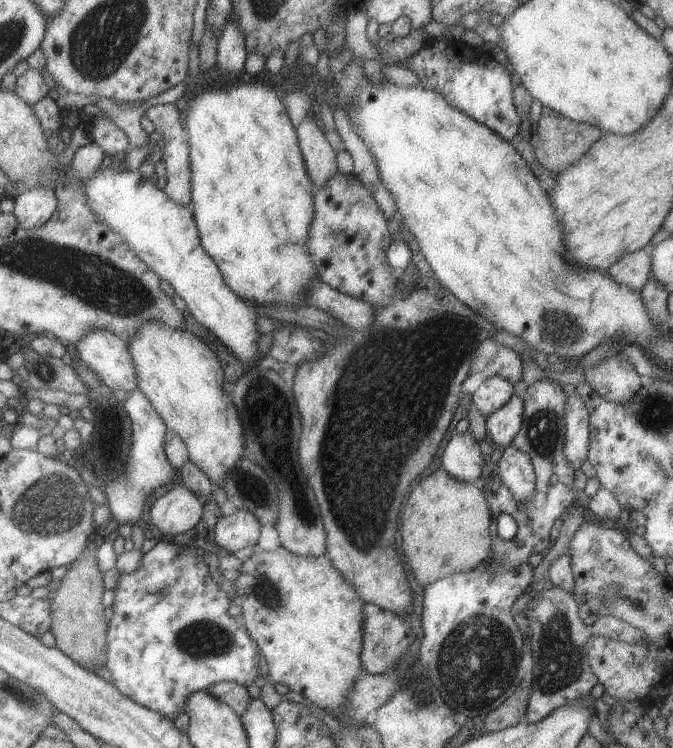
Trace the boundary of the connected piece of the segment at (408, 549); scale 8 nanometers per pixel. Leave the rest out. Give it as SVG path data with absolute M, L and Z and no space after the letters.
M443 469L435 470L431 476L421 478L407 496L407 506L401 512L401 538L407 564L413 570L413 578L422 586L455 572L473 569L477 564L491 558L492 543L489 528L493 517L479 485L456 480Z

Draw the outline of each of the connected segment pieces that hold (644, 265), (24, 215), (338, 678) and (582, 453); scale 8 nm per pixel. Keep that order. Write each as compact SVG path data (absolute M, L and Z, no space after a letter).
M645 250L624 255L611 264L605 273L613 283L624 285L631 291L640 292L650 278L650 259Z
M42 185L17 193L13 200L12 214L23 229L42 226L57 207L55 190Z
M281 546L273 552L256 548L256 551L241 564L239 576L234 583L236 604L241 608L239 620L254 646L265 658L271 681L302 694L307 703L315 704L336 719L346 691L353 680L363 672L359 652L364 603L354 589L342 580L324 555L295 555Z
M566 396L564 405L564 456L573 470L580 468L588 450L588 413L582 399Z

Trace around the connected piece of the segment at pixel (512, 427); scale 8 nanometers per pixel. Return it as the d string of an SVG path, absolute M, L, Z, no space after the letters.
M515 394L498 410L486 417L486 434L497 448L503 449L510 445L523 421L523 402Z

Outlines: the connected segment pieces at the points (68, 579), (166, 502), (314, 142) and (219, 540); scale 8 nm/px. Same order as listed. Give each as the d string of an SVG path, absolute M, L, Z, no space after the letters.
M99 534L91 538L80 556L69 564L66 574L60 579L59 587L53 590L50 600L50 632L54 637L56 648L76 664L91 671L93 665L104 664L108 628L108 622L103 616L103 573L100 572L96 562L96 546L100 538Z
M180 485L171 486L149 508L152 526L163 535L179 535L199 522L204 503Z
M305 116L294 128L304 168L313 185L323 185L336 170L336 153L323 132Z
M244 509L224 511L214 527L214 542L227 553L248 547L256 548L260 523L251 512Z

